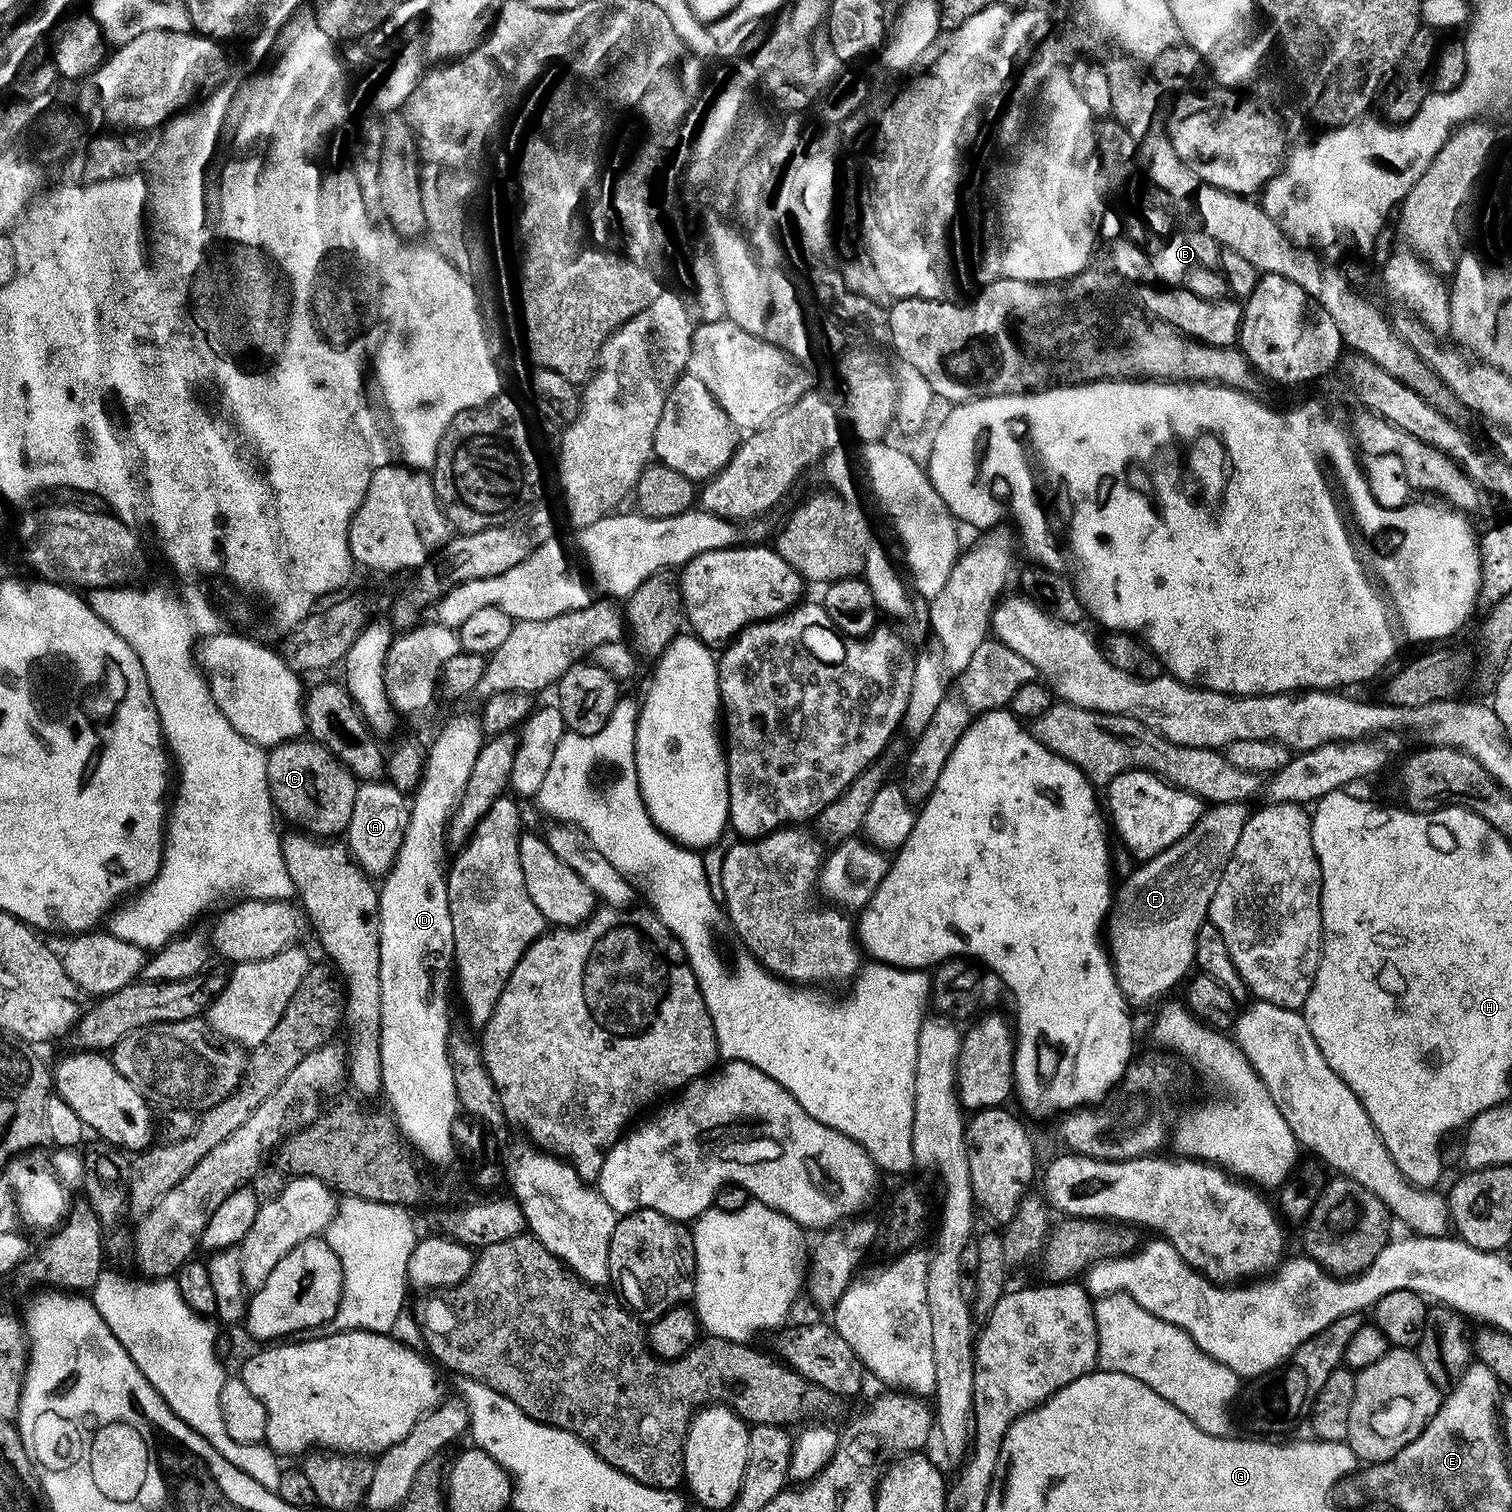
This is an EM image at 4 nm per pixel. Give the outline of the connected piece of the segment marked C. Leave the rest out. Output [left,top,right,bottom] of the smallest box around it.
[266,738,358,838]

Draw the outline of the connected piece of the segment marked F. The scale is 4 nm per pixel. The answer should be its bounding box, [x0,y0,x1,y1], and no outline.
[1106,803,1248,1005]

